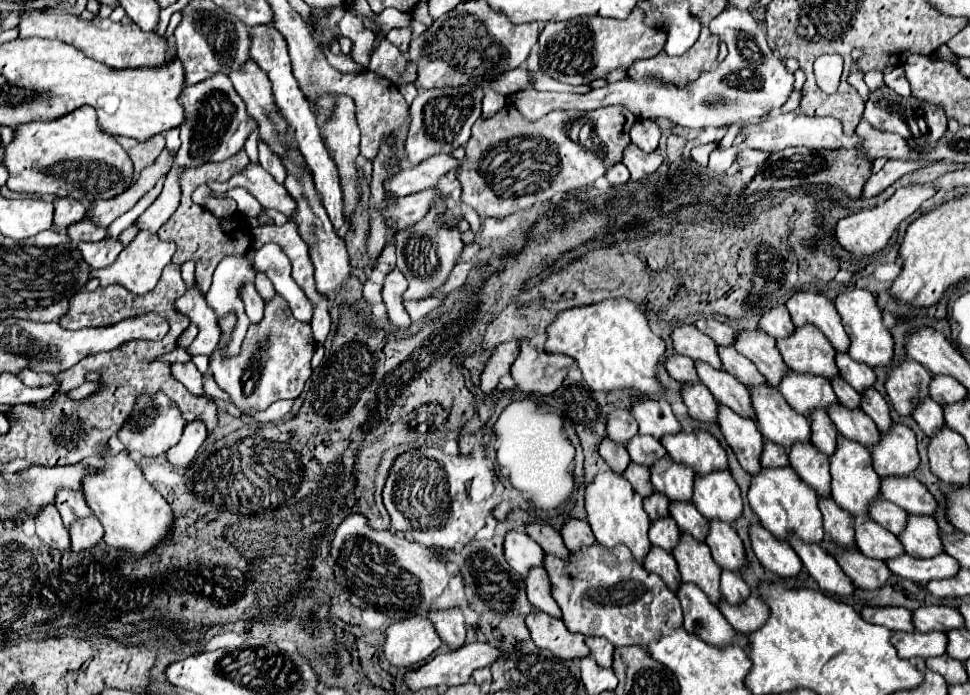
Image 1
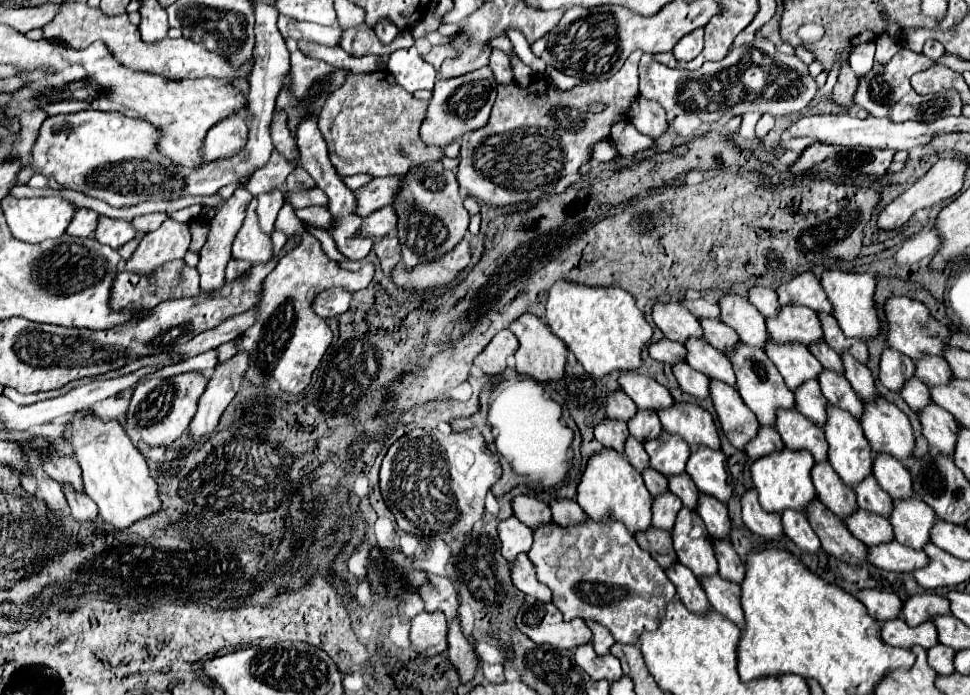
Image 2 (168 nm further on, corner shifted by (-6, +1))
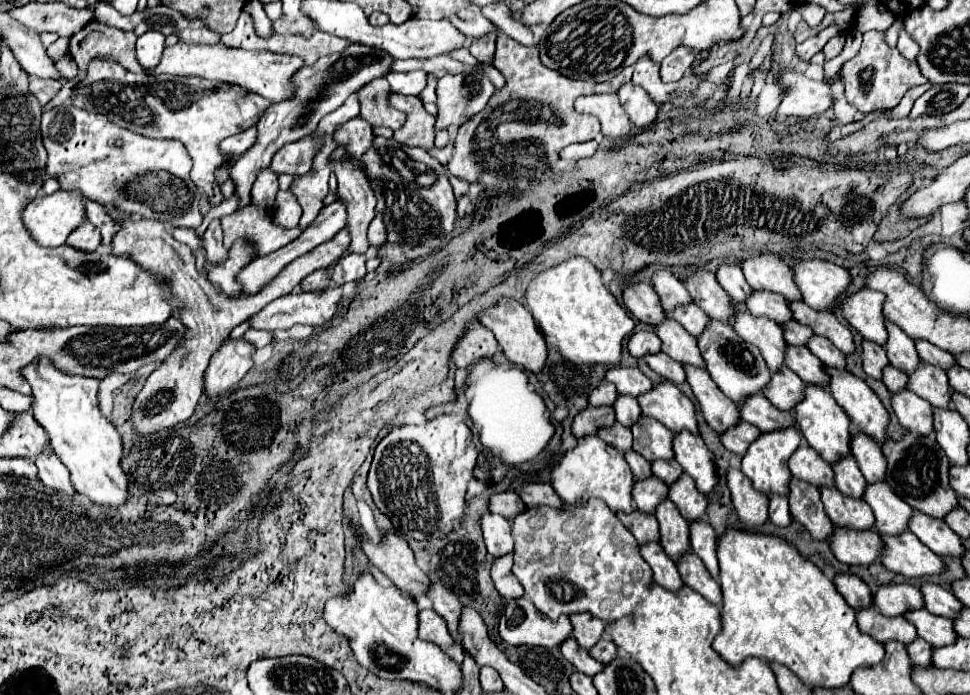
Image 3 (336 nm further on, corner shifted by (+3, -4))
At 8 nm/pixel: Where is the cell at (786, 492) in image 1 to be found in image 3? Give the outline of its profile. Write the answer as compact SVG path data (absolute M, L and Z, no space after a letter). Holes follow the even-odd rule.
M785 428L785 430L775 430L771 434L761 434L749 446L747 454L741 460L741 470L751 480L753 488L757 492L765 494L767 498L769 498L769 494L781 494L781 496L789 494L791 474L789 474L787 462L793 456L793 450L797 450L797 446L801 446L801 432L797 428Z

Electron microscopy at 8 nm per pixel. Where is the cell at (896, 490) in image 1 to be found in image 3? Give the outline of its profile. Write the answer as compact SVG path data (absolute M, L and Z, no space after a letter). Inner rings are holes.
M857 434L853 436L853 456L867 480L867 484L883 482L885 480L885 456L881 452L881 446L877 446L869 436Z

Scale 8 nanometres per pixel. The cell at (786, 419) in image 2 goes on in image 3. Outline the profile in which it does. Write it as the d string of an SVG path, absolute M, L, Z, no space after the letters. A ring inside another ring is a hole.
M755 394L747 398L747 402L739 408L741 410L741 420L757 426L761 432L773 432L773 430L783 430L783 426L797 426L795 416L791 412L777 410L763 394Z

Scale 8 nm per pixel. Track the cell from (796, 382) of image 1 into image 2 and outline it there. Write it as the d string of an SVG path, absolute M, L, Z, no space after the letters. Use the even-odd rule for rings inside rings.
M772 337L766 341L766 355L782 373L786 385L794 391L802 381L816 379L822 371L822 365L812 357L806 345L792 341L792 343L776 343Z

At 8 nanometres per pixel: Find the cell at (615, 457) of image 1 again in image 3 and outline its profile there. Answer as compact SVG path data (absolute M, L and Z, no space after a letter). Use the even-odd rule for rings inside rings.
M589 406L587 410L579 412L577 418L573 420L573 434L577 436L577 440L585 438L585 436L593 436L597 434L597 430L601 426L613 426L615 422L615 412L609 406Z

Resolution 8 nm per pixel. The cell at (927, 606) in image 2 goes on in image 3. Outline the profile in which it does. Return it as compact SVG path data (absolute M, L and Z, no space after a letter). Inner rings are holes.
M893 584L893 586L881 586L875 592L873 598L875 608L881 610L881 614L889 618L905 616L911 610L921 610L925 608L923 594L917 586L913 584Z

